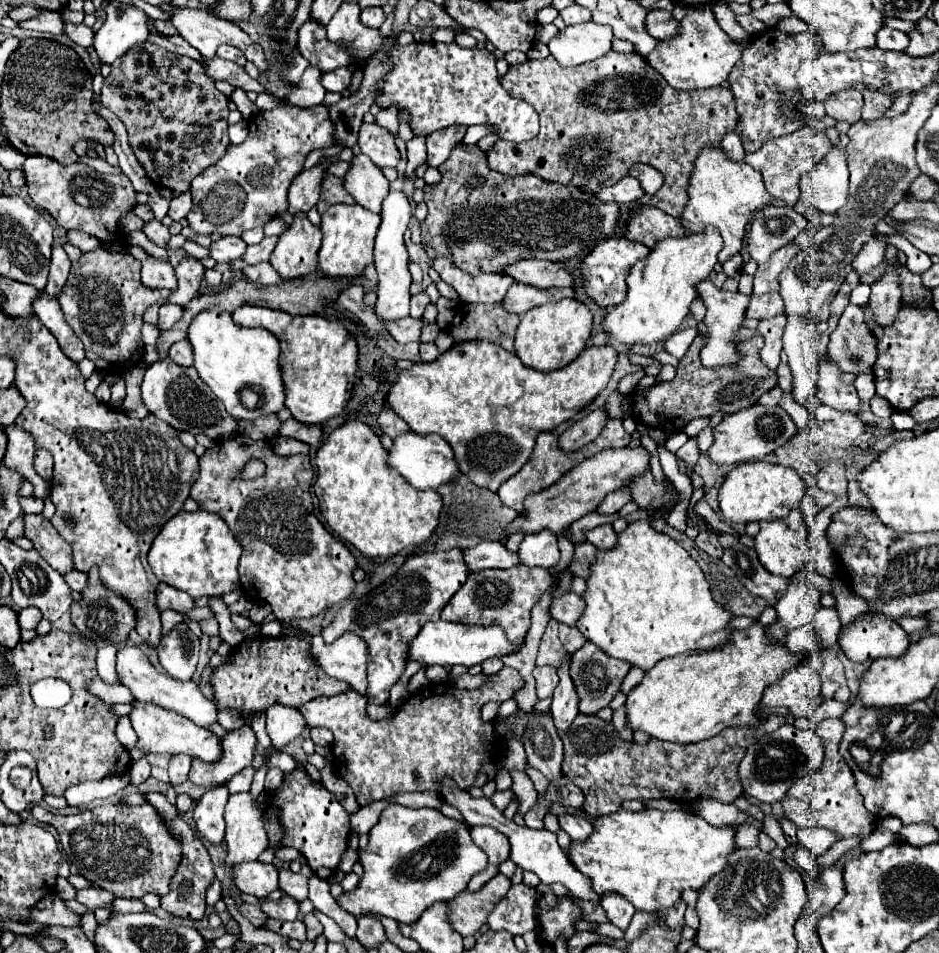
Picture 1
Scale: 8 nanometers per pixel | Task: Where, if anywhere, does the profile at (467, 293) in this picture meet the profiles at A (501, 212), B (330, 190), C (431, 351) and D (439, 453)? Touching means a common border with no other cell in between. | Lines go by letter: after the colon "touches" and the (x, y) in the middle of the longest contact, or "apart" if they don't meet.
A: touches (462, 270)
B: apart
C: apart
D: apart

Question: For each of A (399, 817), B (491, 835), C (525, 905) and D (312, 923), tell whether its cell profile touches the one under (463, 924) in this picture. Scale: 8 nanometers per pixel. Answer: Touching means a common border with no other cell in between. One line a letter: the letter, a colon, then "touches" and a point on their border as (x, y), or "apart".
A: touches (458, 894)
B: touches (483, 885)
C: touches (498, 903)
D: apart

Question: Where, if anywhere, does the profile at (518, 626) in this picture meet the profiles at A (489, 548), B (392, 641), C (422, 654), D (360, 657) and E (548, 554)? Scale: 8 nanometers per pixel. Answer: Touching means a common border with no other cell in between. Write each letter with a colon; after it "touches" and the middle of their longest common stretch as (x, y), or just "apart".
A: touches (495, 568)
B: touches (454, 594)
C: touches (484, 625)
D: apart
E: touches (535, 565)

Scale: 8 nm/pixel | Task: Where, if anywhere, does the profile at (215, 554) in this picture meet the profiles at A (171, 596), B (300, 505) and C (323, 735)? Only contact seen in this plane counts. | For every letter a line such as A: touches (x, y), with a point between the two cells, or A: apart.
A: touches (177, 588)
B: touches (235, 536)
C: apart

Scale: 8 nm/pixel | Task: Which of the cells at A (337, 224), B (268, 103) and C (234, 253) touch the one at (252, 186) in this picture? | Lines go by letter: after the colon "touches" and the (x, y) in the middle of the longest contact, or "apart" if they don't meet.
A: apart
B: touches (269, 110)
C: touches (231, 235)

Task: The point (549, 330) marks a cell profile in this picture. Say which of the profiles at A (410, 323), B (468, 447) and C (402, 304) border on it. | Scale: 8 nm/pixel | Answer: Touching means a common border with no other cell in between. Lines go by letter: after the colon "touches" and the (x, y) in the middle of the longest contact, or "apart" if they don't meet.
A: apart
B: touches (542, 370)
C: apart

